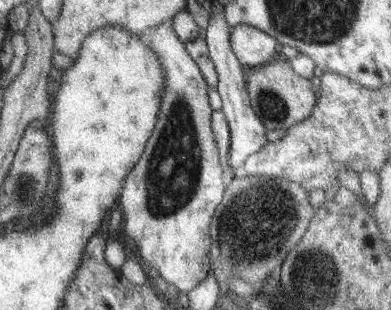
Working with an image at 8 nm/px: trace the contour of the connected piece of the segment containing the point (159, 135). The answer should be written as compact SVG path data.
M171 20L160 23L145 37L163 67L165 88L153 137L139 157L141 161L125 177L116 203L121 204L123 233L137 242L139 260L145 263L141 266L157 269L178 292L187 294L212 272L210 221L223 201L228 181L211 127L214 109L209 103L210 87L199 66L176 35Z

